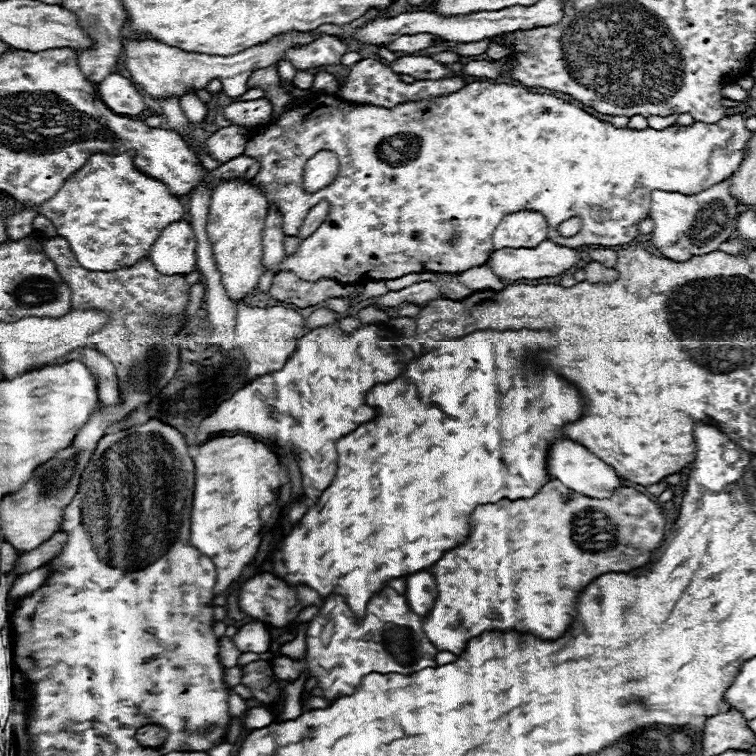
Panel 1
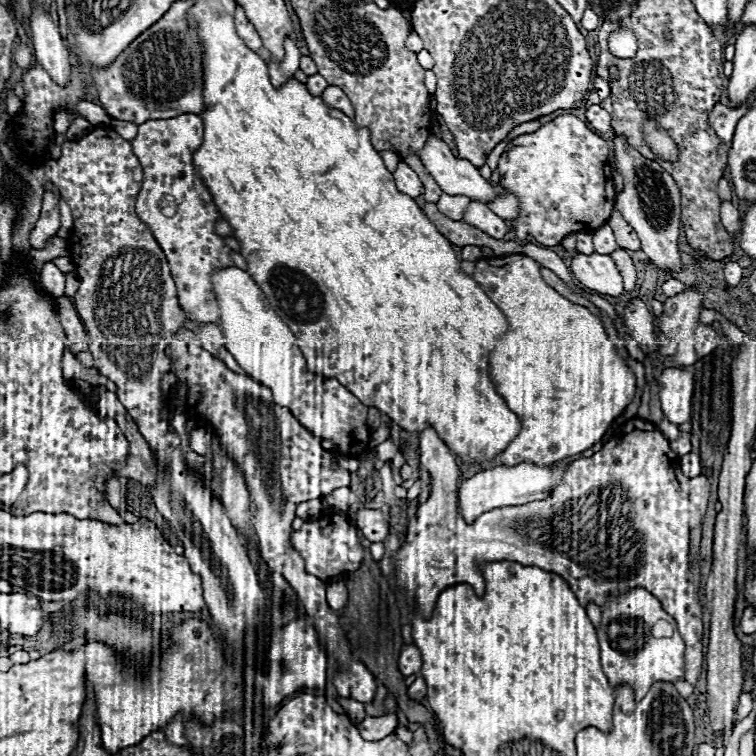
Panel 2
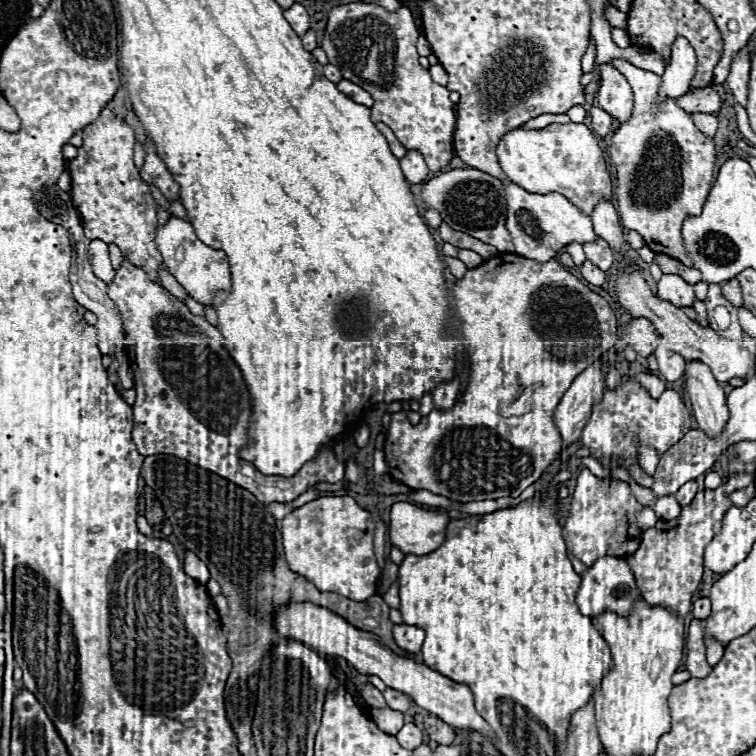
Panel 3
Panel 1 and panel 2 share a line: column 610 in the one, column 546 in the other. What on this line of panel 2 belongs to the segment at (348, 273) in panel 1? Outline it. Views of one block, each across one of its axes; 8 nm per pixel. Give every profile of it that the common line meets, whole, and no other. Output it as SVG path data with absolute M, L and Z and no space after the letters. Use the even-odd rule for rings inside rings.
M558 116L540 130L532 134L522 134L514 138L498 164L500 170L500 184L506 188L506 192L512 192L520 200L520 218L516 218L516 232L532 234L536 242L540 242L546 248L558 246L564 236L572 232L594 232L596 228L604 226L614 210L614 184L612 184L612 172L608 166L608 144L588 130L588 126L576 118L576 116Z

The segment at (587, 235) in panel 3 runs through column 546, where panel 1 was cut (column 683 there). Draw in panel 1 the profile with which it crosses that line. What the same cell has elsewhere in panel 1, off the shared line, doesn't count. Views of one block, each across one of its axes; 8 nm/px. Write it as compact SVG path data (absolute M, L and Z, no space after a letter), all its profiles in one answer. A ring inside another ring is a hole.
M730 176L728 180L708 188L704 192L698 192L694 196L680 194L680 192L654 190L650 194L650 198L652 198L650 218L656 224L654 234L652 234L652 242L654 242L656 250L676 262L684 262L690 256L708 254L708 252L718 250L718 246L734 234L736 218L740 216L740 204L730 194L732 178L734 176Z

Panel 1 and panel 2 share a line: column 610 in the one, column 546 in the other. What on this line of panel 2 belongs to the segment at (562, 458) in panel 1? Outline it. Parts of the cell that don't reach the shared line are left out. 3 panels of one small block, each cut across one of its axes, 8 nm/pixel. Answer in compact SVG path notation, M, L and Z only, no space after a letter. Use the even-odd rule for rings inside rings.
M522 462L516 466L496 466L492 470L482 470L460 484L460 488L458 488L460 514L468 524L472 524L480 514L490 512L494 508L520 506L520 504L528 504L534 500L542 500L550 494L550 490L554 486L558 486L564 468L566 466L562 466L562 464L536 466L532 462Z

